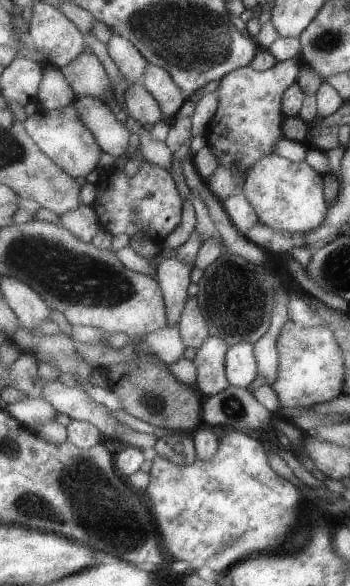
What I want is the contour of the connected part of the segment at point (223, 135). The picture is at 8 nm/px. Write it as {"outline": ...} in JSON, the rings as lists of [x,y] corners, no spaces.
{"outline":[[[299,60],[277,61],[274,67],[262,72],[255,71],[250,68],[250,65],[246,65],[227,72],[219,80],[215,88],[217,92],[217,107],[203,133],[205,144],[214,153],[217,164],[212,176],[207,178],[206,184],[210,192],[218,200],[223,201],[241,189],[250,166],[259,158],[274,153],[274,145],[278,140],[284,138],[281,131],[281,124],[284,118],[281,109],[282,95],[286,88],[296,80],[300,65],[301,61]]]}

